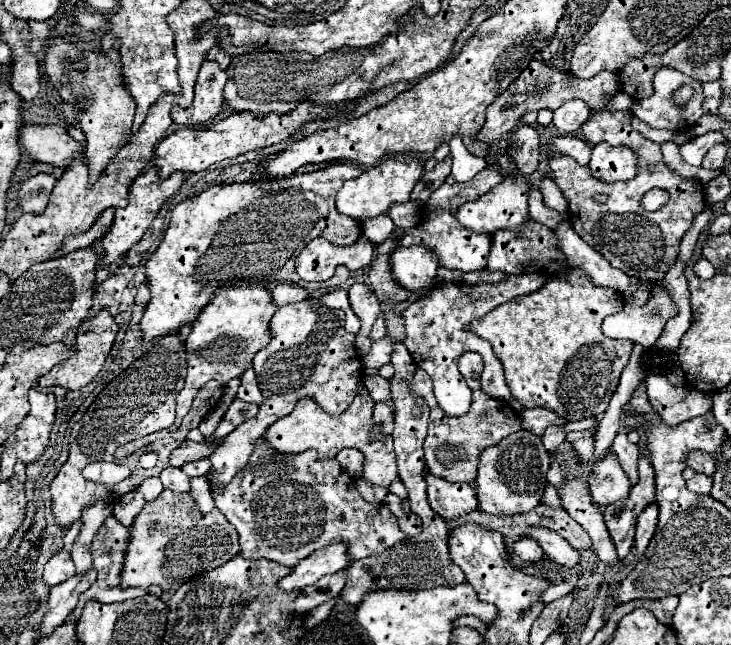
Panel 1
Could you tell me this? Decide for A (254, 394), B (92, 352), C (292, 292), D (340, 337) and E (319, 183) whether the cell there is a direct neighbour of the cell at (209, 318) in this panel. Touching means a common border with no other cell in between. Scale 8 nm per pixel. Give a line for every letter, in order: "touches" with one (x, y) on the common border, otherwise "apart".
A: touches (244, 371)
B: apart
C: touches (271, 299)
D: touches (268, 341)
E: touches (207, 303)

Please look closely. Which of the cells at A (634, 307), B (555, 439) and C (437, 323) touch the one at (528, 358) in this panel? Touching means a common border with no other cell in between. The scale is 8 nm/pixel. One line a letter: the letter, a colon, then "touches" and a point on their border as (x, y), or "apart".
A: touches (611, 314)
B: touches (582, 419)
C: touches (490, 343)

